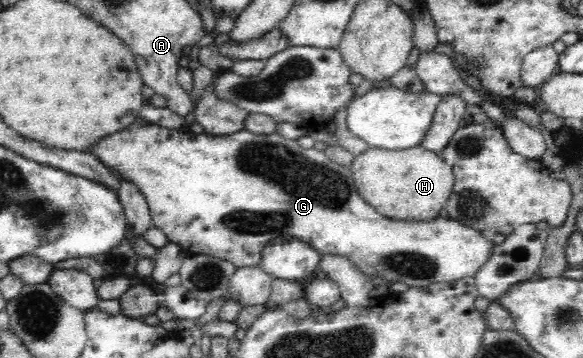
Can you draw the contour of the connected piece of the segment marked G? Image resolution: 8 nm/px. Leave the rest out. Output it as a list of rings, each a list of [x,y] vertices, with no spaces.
[[[139,117],[131,125],[128,125],[122,132],[111,134],[110,137],[100,140],[94,149],[89,150],[100,162],[104,163],[110,170],[116,170],[121,178],[134,183],[134,187],[146,197],[146,203],[151,213],[153,227],[158,228],[167,238],[182,249],[191,250],[193,255],[204,254],[215,258],[220,258],[232,263],[237,269],[242,267],[258,266],[263,257],[263,250],[271,244],[273,240],[283,238],[288,242],[288,238],[304,241],[310,245],[321,256],[334,256],[345,258],[352,262],[356,269],[364,276],[380,276],[385,281],[400,281],[410,287],[424,288],[432,283],[452,282],[453,280],[475,276],[478,269],[489,262],[499,238],[478,231],[463,223],[451,220],[445,215],[439,218],[428,220],[400,220],[388,219],[382,216],[373,206],[368,205],[355,188],[352,177],[351,167],[342,166],[340,163],[332,162],[322,150],[316,148],[303,148],[298,145],[297,140],[284,138],[276,132],[272,134],[254,134],[246,129],[239,130],[228,136],[209,135],[208,133],[196,134],[190,132],[186,127],[180,129],[168,129],[158,124],[150,123],[143,117]]]

